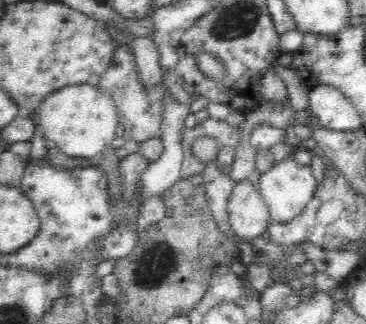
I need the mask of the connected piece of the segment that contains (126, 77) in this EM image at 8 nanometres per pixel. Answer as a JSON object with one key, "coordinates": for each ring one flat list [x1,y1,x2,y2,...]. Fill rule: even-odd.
{"coordinates":[[120,45,114,51,112,63,106,69,97,83,97,88,107,93,115,103,118,112,118,119,122,123,125,132,125,140,134,140,136,142,146,141,150,138,159,137,159,121,161,120,161,111,159,108,159,99,163,87,156,85,152,91,146,91,140,83,137,76,137,65,134,52,127,45]]}

